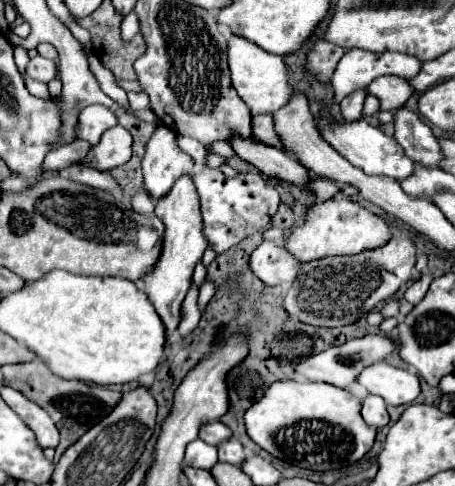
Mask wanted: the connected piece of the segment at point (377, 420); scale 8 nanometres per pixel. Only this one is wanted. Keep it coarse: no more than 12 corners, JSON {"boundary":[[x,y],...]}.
{"boundary":[[382,397],[362,401],[362,417],[370,427],[386,427],[388,411]]}

